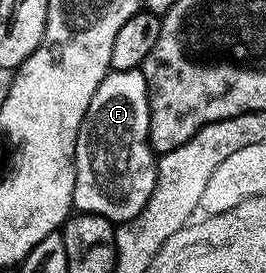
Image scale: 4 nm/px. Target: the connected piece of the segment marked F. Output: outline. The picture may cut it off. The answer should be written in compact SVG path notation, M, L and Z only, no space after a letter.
M142 69L111 70L101 80L97 92L93 92L93 100L89 100L89 108L83 117L75 145L73 206L76 211L105 216L116 224L133 220L142 212L156 180L159 179L157 154L147 141L150 115L147 85Z

